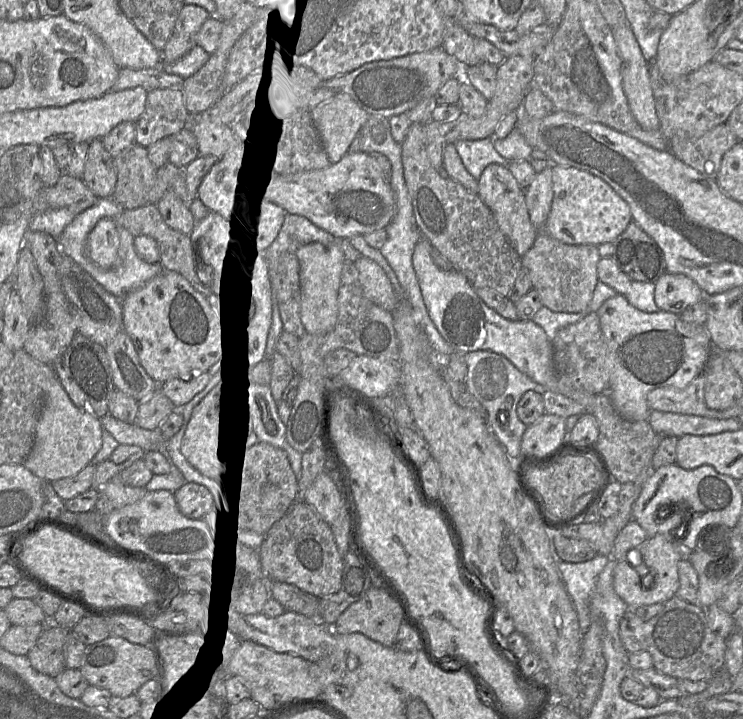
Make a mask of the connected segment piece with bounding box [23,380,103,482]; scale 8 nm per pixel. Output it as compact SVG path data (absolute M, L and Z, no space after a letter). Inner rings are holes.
M55 380L40 414L32 450L23 465L42 481L72 477L91 463L102 446L102 438L100 419L76 407Z

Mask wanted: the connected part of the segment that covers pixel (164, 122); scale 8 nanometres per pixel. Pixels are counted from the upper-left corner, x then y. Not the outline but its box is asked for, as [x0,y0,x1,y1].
[135,88,193,149]

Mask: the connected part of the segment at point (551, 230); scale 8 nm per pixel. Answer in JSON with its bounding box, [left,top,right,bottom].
[542,166,632,245]

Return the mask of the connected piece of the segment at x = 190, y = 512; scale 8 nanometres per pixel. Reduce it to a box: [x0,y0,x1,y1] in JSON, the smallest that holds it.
[175,483,211,520]

